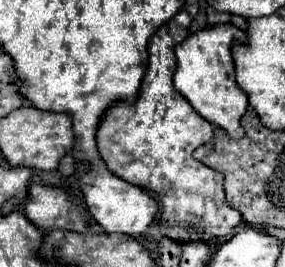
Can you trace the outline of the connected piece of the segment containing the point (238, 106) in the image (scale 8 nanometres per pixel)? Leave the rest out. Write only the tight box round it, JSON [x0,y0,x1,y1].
[173,25,247,139]

